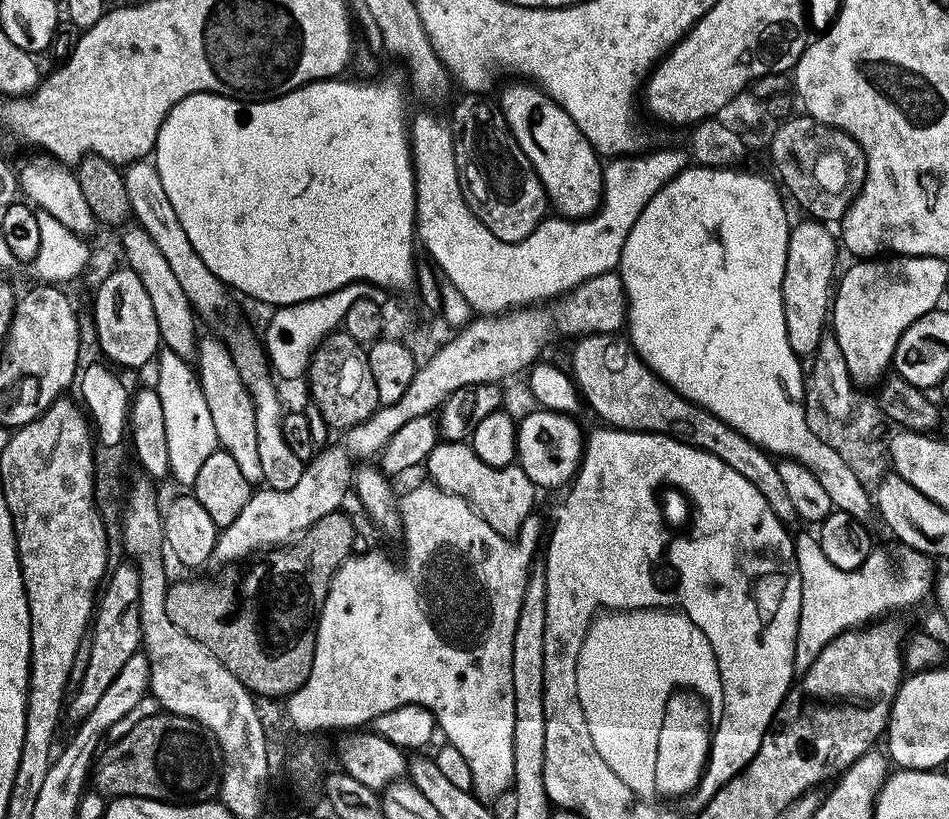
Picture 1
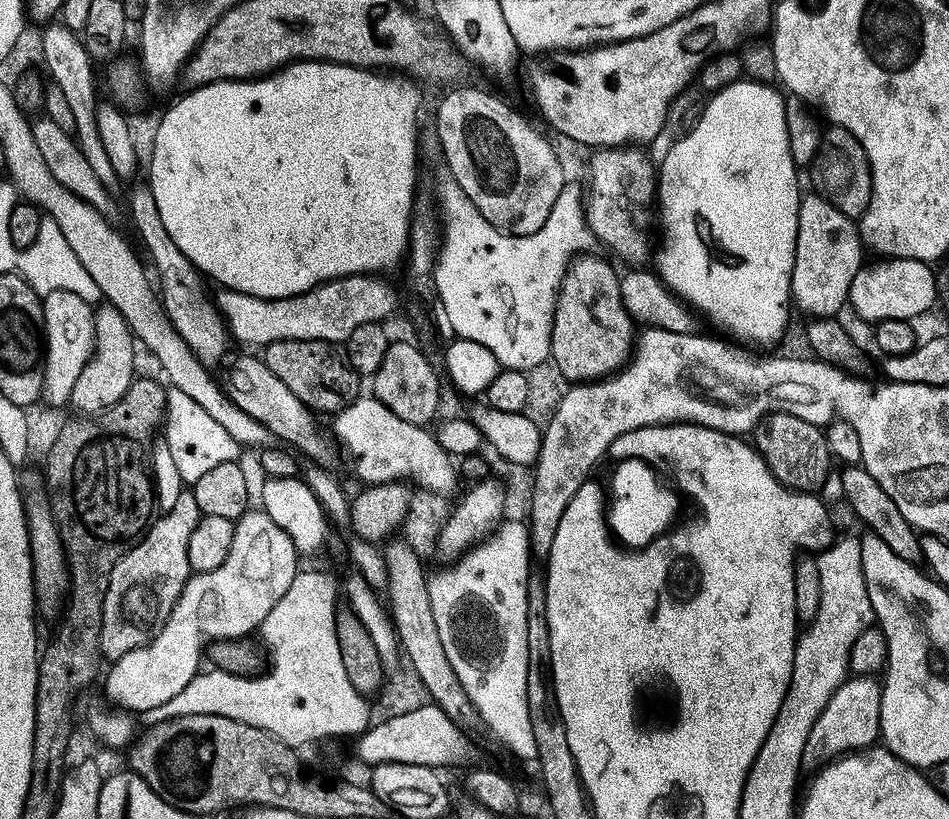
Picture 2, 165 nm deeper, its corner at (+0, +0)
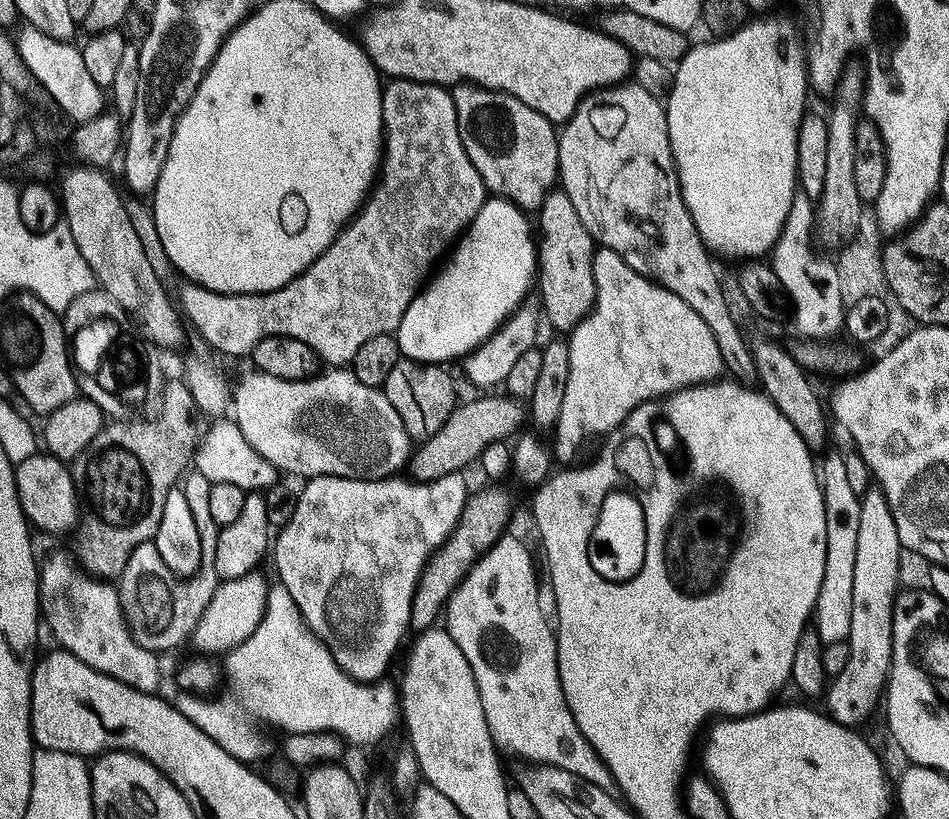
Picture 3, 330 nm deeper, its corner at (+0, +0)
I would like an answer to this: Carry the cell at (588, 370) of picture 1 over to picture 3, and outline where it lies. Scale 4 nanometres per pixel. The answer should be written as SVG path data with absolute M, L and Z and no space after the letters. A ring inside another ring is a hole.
M553 190L538 209L538 288L540 284L540 304L542 316L549 320L560 334L571 333L576 323L592 308L596 300L592 257L594 241L582 226L574 202L562 190Z

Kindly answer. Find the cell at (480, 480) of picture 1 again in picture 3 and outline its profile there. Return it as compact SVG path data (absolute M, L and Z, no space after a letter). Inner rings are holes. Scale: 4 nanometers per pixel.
M344 366L321 371L306 380L274 378L265 372L248 370L234 384L230 412L248 445L263 460L273 464L280 474L289 472L303 478L345 476L351 480L378 480L399 473L396 471L403 469L410 459L410 437L406 426L402 426L402 418L398 418L398 410L390 406L383 390L358 382L356 375Z

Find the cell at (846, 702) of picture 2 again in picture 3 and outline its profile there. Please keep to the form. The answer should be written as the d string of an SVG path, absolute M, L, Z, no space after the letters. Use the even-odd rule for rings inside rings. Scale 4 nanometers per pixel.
M872 486L860 498L862 514L858 521L858 550L854 553L854 590L850 605L850 634L848 645L850 646L850 658L846 661L846 667L842 674L831 677L826 688L828 698L827 713L840 725L857 727L872 710L876 699L881 699L888 682L888 672L892 669L892 611L896 601L896 593L900 584L900 539L898 538L898 526L894 522L894 514L890 514L890 506L886 502L883 490L878 486Z

